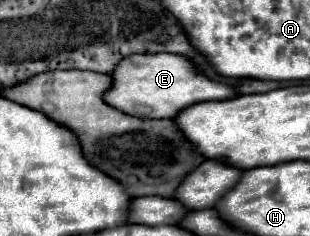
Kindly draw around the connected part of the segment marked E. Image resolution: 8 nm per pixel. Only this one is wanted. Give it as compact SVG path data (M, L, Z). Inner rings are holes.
M170 53L128 55L128 59L122 59L114 67L110 77L112 87L104 93L104 101L108 105L116 105L120 111L128 115L142 119L172 119L180 109L188 105L230 99L236 95L232 87L218 81L210 81L208 77L198 73L188 59Z

